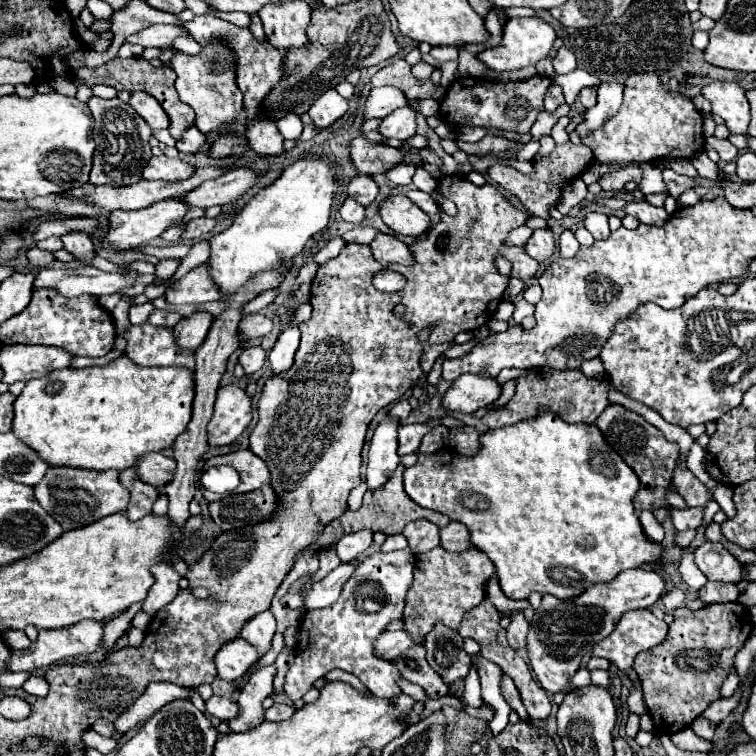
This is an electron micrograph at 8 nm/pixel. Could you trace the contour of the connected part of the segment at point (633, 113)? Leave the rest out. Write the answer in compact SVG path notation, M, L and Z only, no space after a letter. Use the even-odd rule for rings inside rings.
M636 73L626 81L624 101L620 111L604 123L598 131L582 137L594 157L602 163L608 161L650 161L650 159L692 159L704 149L702 115L694 109L690 99L666 91L654 73Z

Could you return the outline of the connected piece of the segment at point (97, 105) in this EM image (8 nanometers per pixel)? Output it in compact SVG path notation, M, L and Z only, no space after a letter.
M92 97L88 101L88 107L94 117L92 139L96 141L90 183L122 187L122 185L132 185L140 181L142 179L140 171L144 169L144 163L148 163L148 159L152 157L150 145L148 145L148 139L152 133L150 133L148 123L140 115L136 115L136 111L128 103L120 101L118 97L114 99Z

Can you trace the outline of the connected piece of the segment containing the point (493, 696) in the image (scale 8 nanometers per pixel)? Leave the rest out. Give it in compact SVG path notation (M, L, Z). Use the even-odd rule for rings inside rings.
M478 655L472 657L472 663L476 663L480 669L482 699L484 699L484 703L488 703L494 709L494 719L488 725L490 725L492 733L498 735L508 725L508 717L512 713L512 707L508 705L508 701L502 695L504 671L496 663L492 663L484 657L478 657Z

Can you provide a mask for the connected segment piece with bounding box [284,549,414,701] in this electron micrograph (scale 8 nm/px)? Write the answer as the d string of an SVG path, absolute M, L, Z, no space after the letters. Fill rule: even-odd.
M410 549L392 551L392 553L378 551L370 557L366 557L358 565L352 579L348 579L348 583L342 587L342 593L340 593L340 597L334 605L324 607L324 609L306 611L304 617L302 617L302 623L300 623L300 637L298 637L298 645L296 645L296 661L288 669L286 683L284 683L284 693L288 695L288 699L290 701L302 699L306 695L306 691L314 685L316 679L324 677L328 671L332 671L336 667L344 669L348 673L354 673L366 685L366 689L376 697L390 699L390 697L402 695L402 689L398 685L402 675L400 675L396 663L378 657L374 653L374 641L386 631L386 625L390 621L402 619L404 605L406 605L406 595L412 587L412 581L414 581L414 553Z

